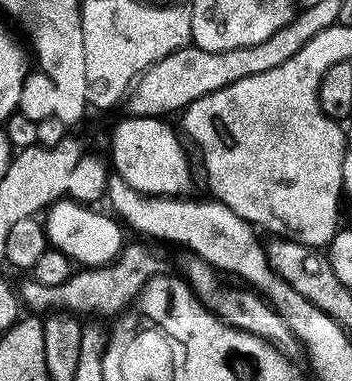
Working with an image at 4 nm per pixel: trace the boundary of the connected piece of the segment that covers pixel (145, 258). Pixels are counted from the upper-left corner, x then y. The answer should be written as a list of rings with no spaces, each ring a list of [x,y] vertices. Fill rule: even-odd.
[[[128,244],[121,256],[109,265],[80,268],[57,287],[45,287],[34,279],[27,279],[23,286],[18,286],[17,292],[22,304],[26,308],[28,305],[31,308],[28,310],[35,315],[58,314],[62,311],[72,315],[100,313],[101,316],[111,319],[122,313],[135,300],[147,281],[159,272],[159,257],[153,250],[146,249],[143,245]]]

